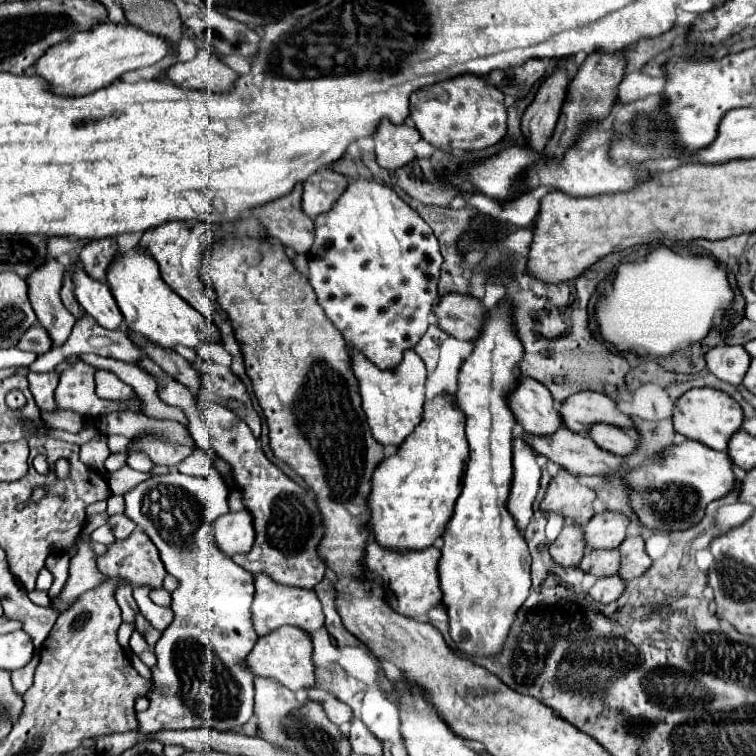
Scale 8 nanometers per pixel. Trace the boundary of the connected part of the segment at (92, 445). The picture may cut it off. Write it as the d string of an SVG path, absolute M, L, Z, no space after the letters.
M99 432L87 444L81 446L81 462L97 472L105 472L103 462L107 460L109 454L111 452L107 448L107 434L103 434L103 432Z

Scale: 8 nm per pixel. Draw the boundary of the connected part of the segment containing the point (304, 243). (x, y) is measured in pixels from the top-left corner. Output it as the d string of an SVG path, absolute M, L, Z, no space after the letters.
M297 184L287 196L253 208L251 214L263 224L269 236L297 254L307 254L315 238L315 228L313 220L301 210L301 194L303 186Z

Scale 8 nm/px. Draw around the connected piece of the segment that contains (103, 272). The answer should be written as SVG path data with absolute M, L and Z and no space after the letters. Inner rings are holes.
M99 238L89 242L81 252L79 252L79 260L83 264L83 270L99 282L107 280L107 268L111 266L111 262L117 258L119 254L119 246L115 238Z

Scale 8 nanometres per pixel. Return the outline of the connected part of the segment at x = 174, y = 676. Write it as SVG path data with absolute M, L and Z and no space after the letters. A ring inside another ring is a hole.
M181 472L153 476L125 494L125 516L141 526L143 532L147 532L147 536L157 546L167 572L179 580L179 588L171 594L171 608L175 618L153 650L157 656L157 666L151 668L151 672L153 686L159 698L153 698L151 694L151 706L144 712L137 712L139 732L149 734L159 730L203 726L215 730L233 730L243 726L253 716L253 674L241 666L243 658L251 652L255 640L259 638L251 624L251 600L255 592L253 576L247 570L239 568L229 556L223 556L223 552L219 552L213 530L215 520L229 512L227 496L229 488L221 474L215 474L211 478L197 478L185 476Z

